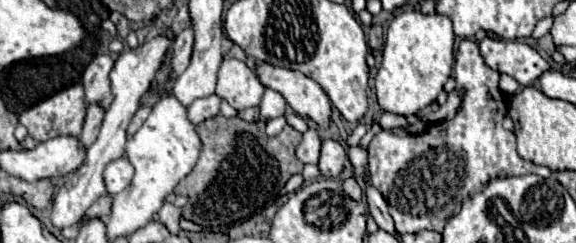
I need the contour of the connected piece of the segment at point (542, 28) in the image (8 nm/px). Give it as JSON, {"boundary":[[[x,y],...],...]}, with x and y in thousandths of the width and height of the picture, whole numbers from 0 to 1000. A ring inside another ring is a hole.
{"boundary":[[[951,66],[941,82],[938,82],[932,95],[922,152],[927,160],[936,160],[941,148],[944,148],[946,140],[953,136],[957,111],[960,103],[960,86],[962,86],[962,74],[958,66]]]}

